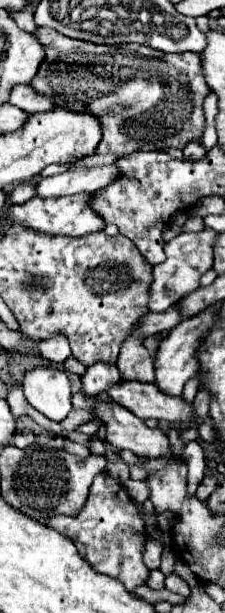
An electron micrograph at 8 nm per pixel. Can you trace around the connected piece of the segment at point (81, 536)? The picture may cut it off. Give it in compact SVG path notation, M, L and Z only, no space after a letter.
M105 471L95 477L87 505L83 507L81 515L75 517L57 515L55 519L49 521L49 527L69 537L75 543L79 555L85 561L89 561L91 567L95 567L95 571L105 573L109 577L117 577L127 591L133 593L139 585L147 581L149 569L143 563L143 551L147 543L145 523L139 517L127 489L119 485L115 479L111 479Z

